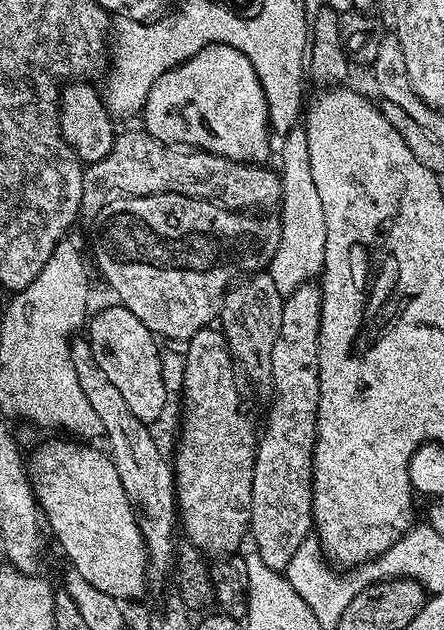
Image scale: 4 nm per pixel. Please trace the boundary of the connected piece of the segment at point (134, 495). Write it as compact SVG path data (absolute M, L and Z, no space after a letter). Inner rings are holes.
M78 337L71 342L72 365L76 365L76 377L80 380L80 389L84 389L84 397L88 397L92 409L96 409L96 413L100 416L104 443L107 443L105 446L108 448L110 460L112 465L116 465L116 473L120 476L120 485L124 485L124 493L128 493L128 501L134 510L140 533L144 537L147 561L146 578L151 584L162 583L168 579L172 571L172 562L176 550L174 531L176 535L176 528L180 523L178 497L174 494L174 468L167 452L165 455L158 448L158 443L154 440L153 433L150 432L153 430L144 421L140 421L140 417L136 417L136 413L132 413L132 409L128 409L128 404L125 403L124 396L120 394L120 389L116 389L116 385L112 385L112 381L108 381L104 369L100 365L96 365L93 346L85 338L82 339Z

